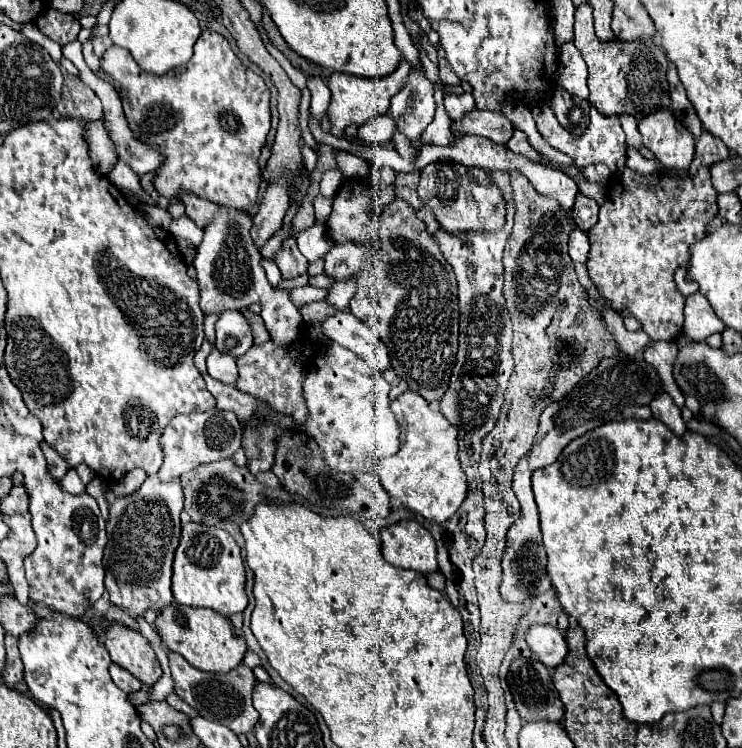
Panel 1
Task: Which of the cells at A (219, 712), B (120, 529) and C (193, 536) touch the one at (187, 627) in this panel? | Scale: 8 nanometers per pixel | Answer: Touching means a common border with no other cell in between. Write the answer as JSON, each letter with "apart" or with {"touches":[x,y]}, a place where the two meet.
{"A":{"touches":[199,668]},"B":{"touches":[166,606]},"C":{"touches":[202,606]}}

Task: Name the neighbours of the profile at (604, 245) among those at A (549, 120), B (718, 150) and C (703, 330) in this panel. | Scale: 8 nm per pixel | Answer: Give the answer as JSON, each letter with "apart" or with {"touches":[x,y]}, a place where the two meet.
{"A":{"touches":[619,173]},"B":{"touches":[698,170]},"C":{"touches":[683,316]}}

